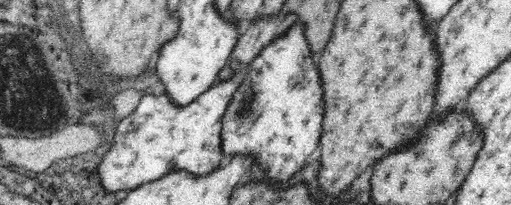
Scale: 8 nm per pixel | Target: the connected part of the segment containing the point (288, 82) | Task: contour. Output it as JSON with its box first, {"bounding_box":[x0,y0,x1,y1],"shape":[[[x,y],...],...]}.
{"bounding_box":[221,19,325,183],"shape":[[[295,19],[289,25],[289,29],[273,37],[273,41],[261,53],[257,53],[257,57],[249,65],[249,71],[243,75],[241,87],[237,89],[223,121],[221,137],[223,137],[225,157],[237,153],[253,153],[253,161],[261,163],[265,175],[271,177],[273,183],[287,181],[295,171],[299,171],[305,165],[307,157],[313,153],[313,149],[319,143],[323,131],[323,115],[325,115],[323,93],[325,93],[325,85],[321,81],[321,69],[317,65],[317,55],[311,53],[305,23],[301,19]]]}

